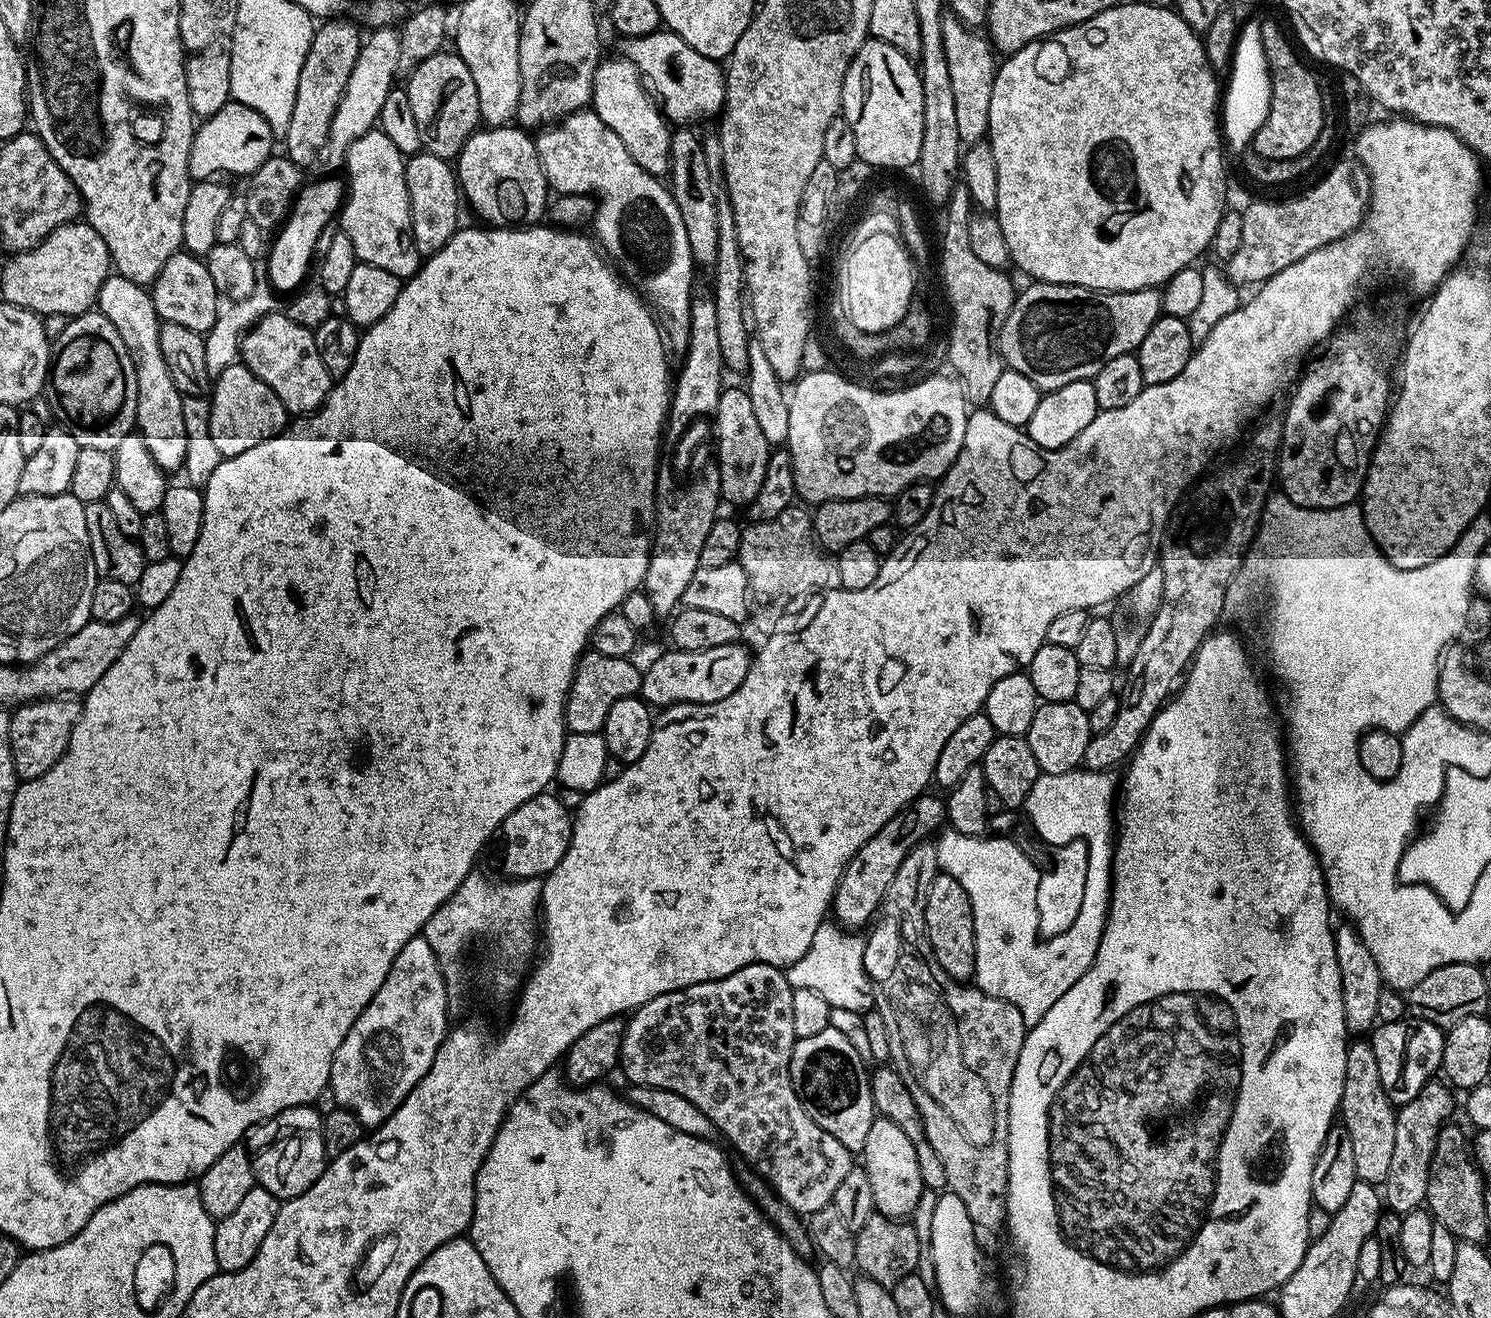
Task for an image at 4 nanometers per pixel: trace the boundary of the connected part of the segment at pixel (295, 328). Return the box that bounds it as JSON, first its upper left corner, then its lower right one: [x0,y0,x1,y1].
[239,310,334,414]

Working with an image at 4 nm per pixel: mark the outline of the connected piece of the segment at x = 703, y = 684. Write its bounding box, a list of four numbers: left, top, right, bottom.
[639,642,753,710]

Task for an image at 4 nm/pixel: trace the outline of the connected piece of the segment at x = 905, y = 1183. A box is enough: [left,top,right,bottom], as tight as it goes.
[862,1116,926,1218]

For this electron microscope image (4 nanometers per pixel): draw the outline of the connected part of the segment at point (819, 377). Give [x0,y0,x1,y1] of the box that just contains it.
[786,371,970,506]

